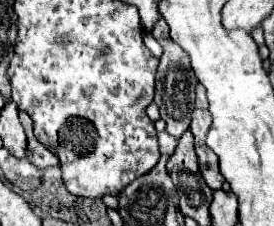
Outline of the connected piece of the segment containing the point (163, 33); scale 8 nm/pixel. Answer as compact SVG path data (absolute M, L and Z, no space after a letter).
M160 19L156 23L156 27L152 29L152 37L162 45L164 55L160 59L160 67L158 67L158 75L156 75L156 105L160 109L160 117L166 121L166 131L170 135L174 135L176 139L182 137L182 133L190 127L190 113L194 109L194 87L198 83L198 79L194 77L190 63L188 63L188 55L170 39L170 29L166 25L164 19Z

